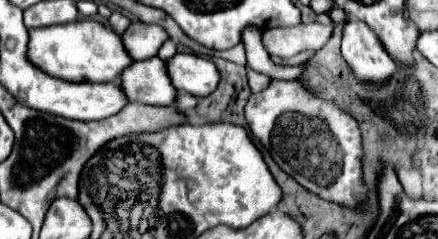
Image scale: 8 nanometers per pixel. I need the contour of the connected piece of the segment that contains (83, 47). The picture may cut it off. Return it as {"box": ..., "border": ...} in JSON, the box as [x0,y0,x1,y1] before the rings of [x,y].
{"box":[27,19,133,83],"border":[[[93,19],[73,21],[73,23],[45,27],[45,29],[29,29],[27,57],[43,73],[71,83],[81,83],[81,81],[115,83],[119,81],[121,71],[133,63],[131,57],[125,53],[125,47],[121,45],[121,37],[105,23]]]}

